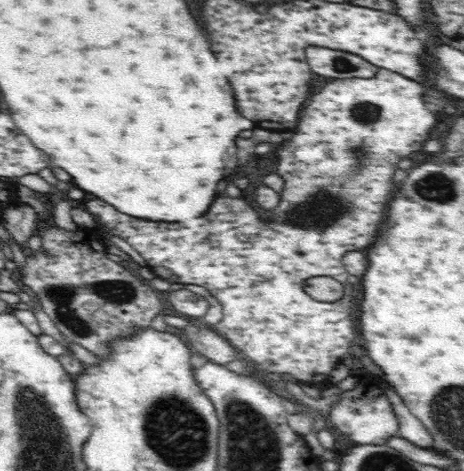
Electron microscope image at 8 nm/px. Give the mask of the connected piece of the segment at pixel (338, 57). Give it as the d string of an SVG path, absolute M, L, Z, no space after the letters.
M308 47L306 51L308 63L314 73L331 79L368 79L374 77L379 70L369 61L344 51L332 51L324 47Z

